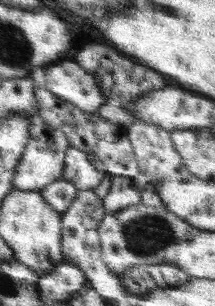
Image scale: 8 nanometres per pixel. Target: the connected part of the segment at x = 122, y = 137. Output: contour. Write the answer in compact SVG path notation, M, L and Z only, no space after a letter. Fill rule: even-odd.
M47 66L35 67L30 75L35 80L35 98L39 102L39 117L46 128L61 130L71 146L97 157L108 174L134 179L139 170L133 154L133 144L127 137L127 128L118 127L97 113L83 111L71 102L51 93L45 87L46 68Z

